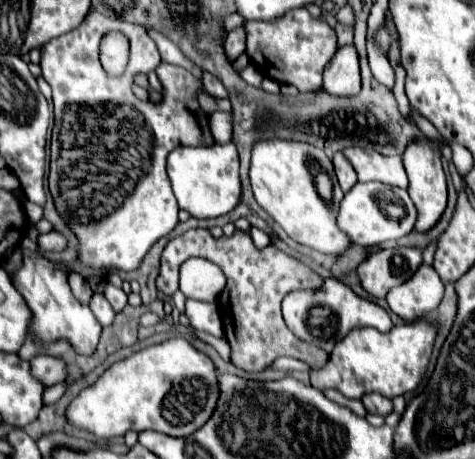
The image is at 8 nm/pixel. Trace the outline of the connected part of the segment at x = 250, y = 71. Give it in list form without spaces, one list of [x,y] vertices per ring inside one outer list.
[[[249,65],[247,69],[243,69],[241,73],[239,73],[249,85],[253,85],[253,87],[261,87],[261,81],[263,81],[263,75],[253,67],[253,65]]]

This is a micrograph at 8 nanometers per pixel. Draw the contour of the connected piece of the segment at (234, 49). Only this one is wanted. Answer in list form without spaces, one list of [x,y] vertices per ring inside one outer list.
[[[237,27],[231,33],[227,33],[223,49],[225,49],[225,57],[227,57],[229,63],[233,63],[245,51],[245,31],[243,31],[243,27]]]

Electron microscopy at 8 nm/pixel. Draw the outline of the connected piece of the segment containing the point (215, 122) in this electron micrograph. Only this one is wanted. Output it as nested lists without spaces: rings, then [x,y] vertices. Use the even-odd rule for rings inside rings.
[[[215,111],[209,117],[210,130],[216,143],[231,141],[233,118],[230,112]]]

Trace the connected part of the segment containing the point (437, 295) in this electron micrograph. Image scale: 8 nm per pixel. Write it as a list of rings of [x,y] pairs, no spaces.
[[[421,265],[403,285],[387,293],[387,303],[405,321],[415,321],[437,309],[443,297],[443,283],[431,265]]]

